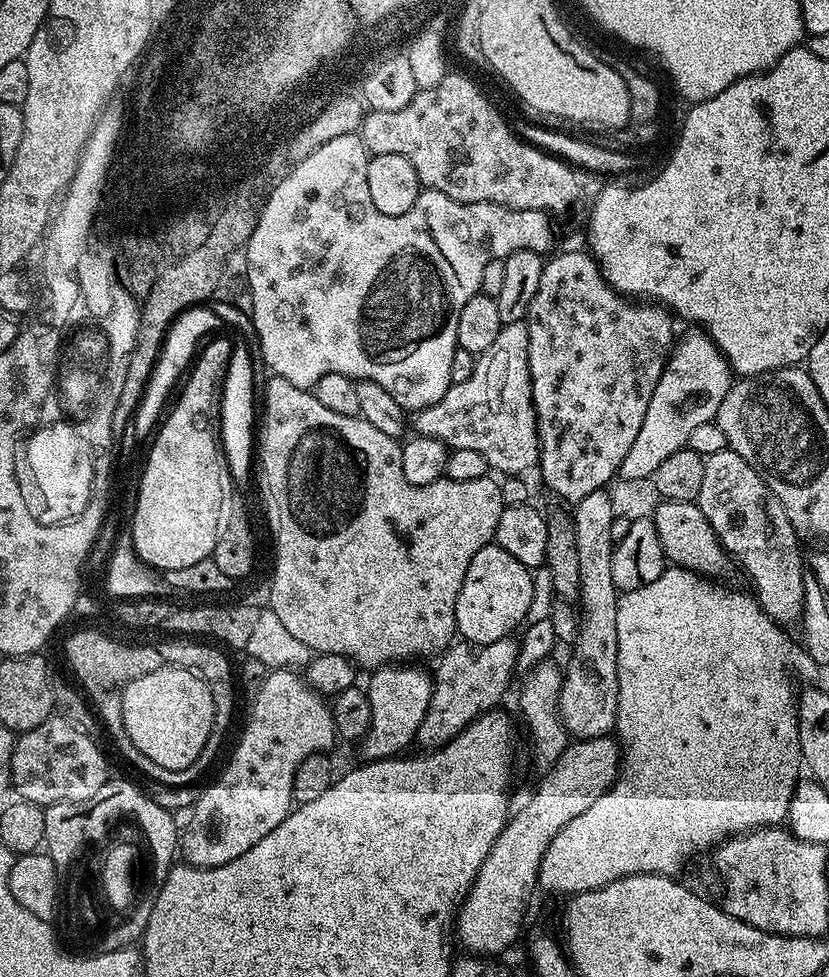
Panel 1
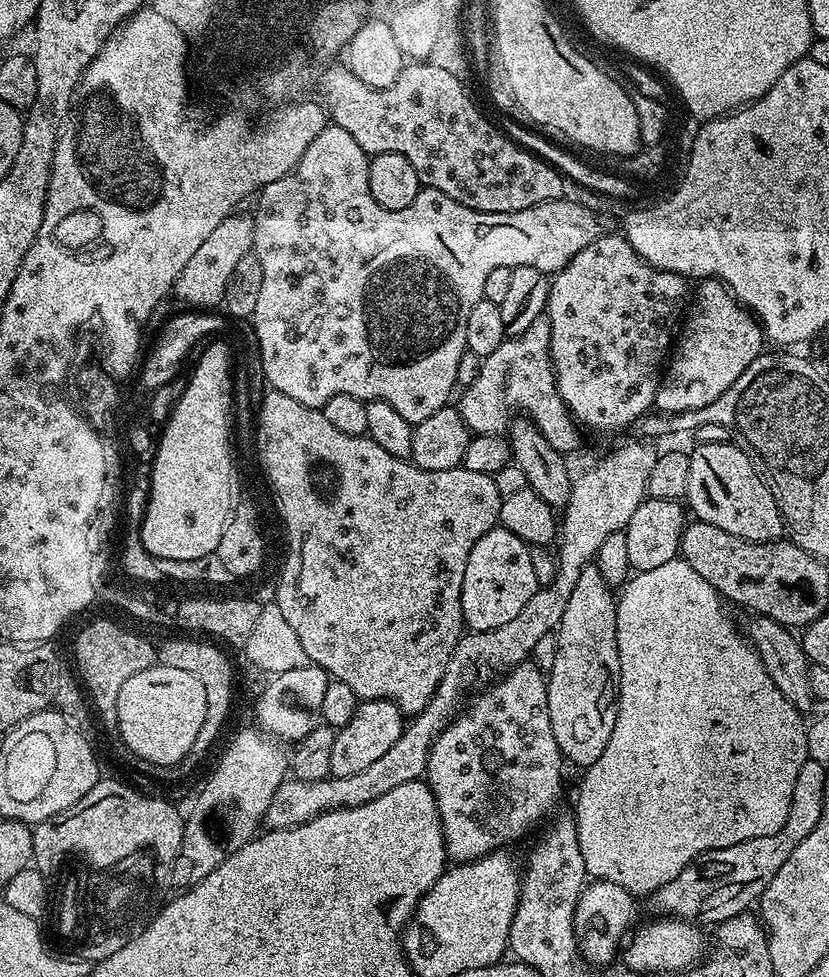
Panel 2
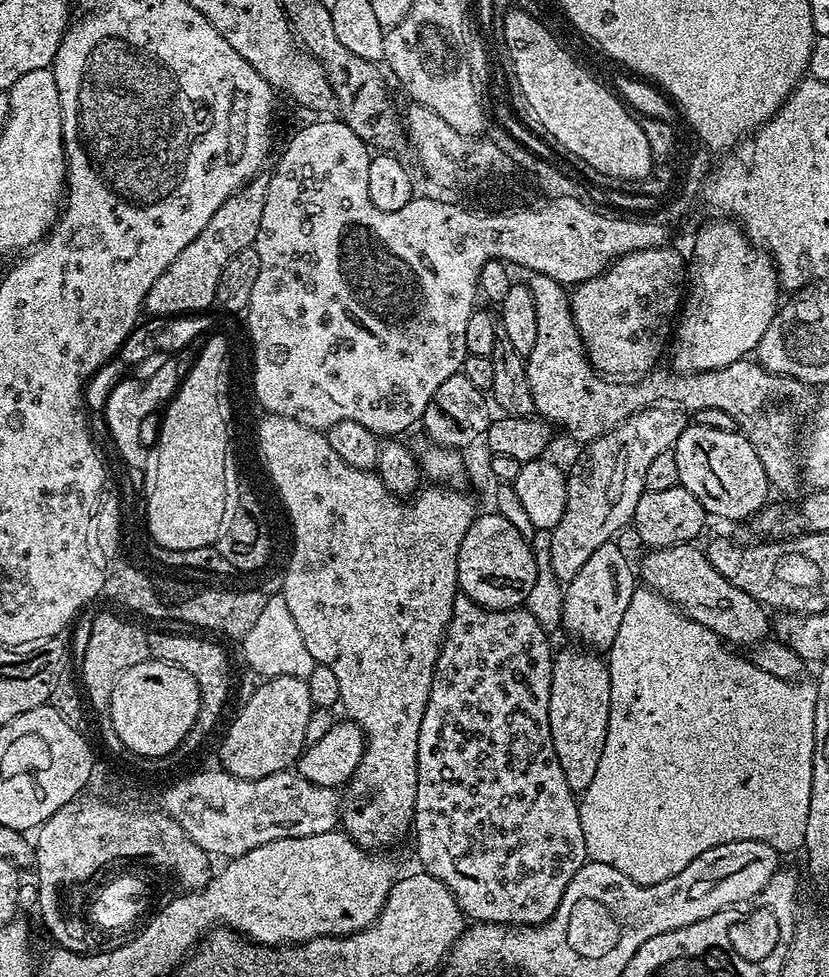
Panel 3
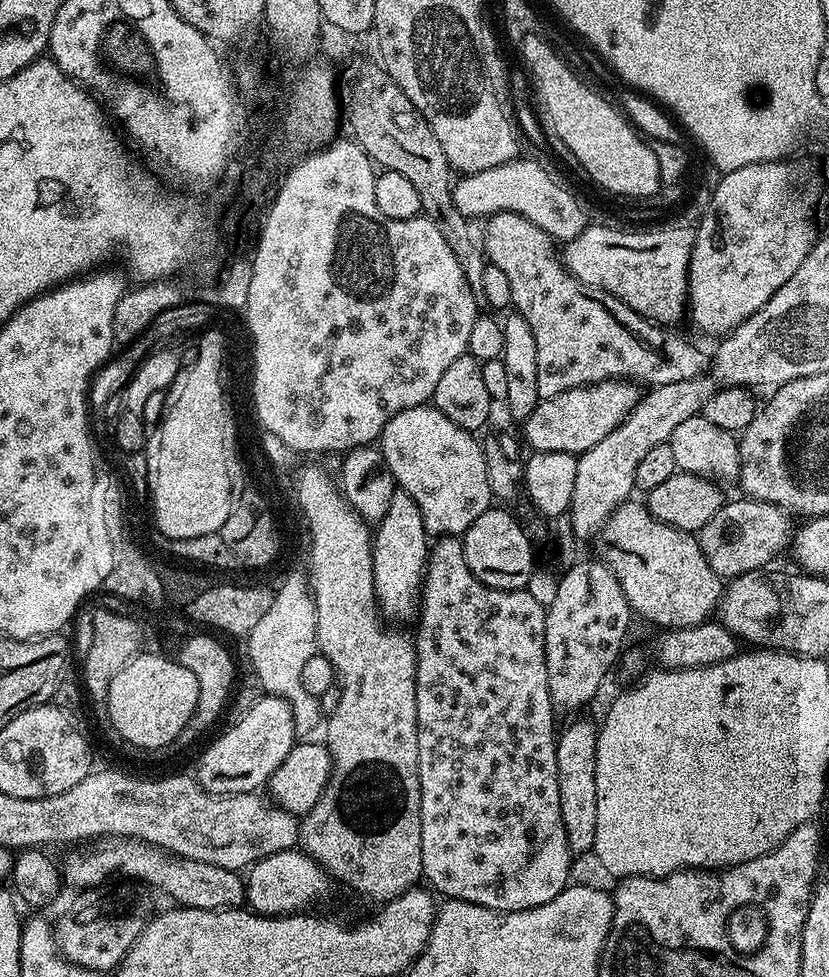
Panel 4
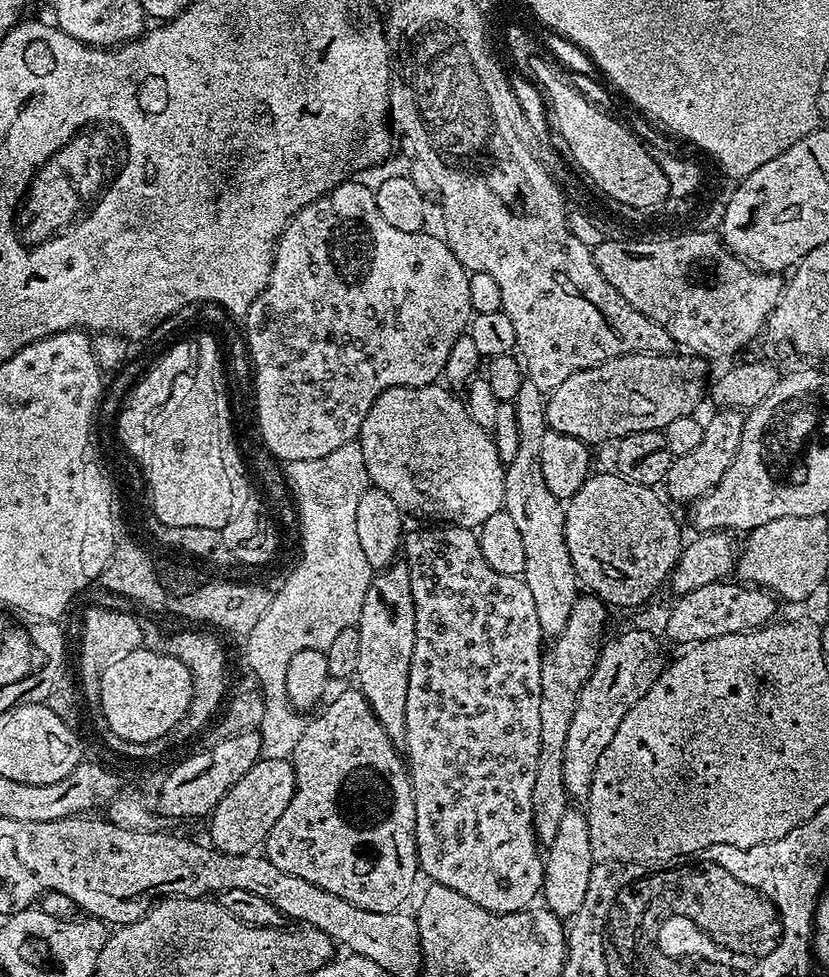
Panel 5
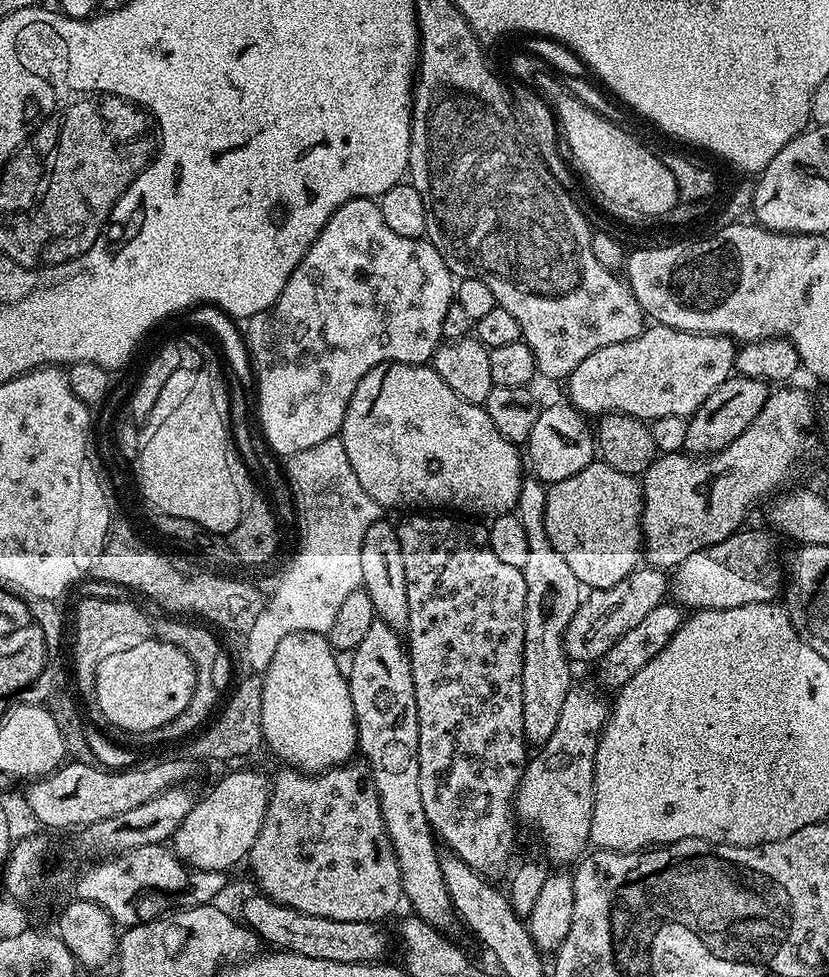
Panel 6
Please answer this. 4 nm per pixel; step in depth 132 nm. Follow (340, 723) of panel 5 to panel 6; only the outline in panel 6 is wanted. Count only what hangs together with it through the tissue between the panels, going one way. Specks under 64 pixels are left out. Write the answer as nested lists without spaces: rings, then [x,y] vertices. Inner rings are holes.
[[[349,762],[339,767],[327,768],[315,774],[300,771],[297,768],[281,767],[280,773],[270,780],[268,805],[262,818],[262,828],[258,830],[258,838],[254,838],[254,846],[248,851],[247,867],[252,867],[252,876],[261,893],[268,899],[288,906],[302,914],[318,914],[318,918],[338,918],[338,922],[384,922],[384,919],[402,904],[402,878],[398,870],[398,858],[394,854],[394,846],[386,834],[386,826],[382,822],[382,810],[378,802],[378,790],[372,784],[372,775],[368,772],[367,763]]]

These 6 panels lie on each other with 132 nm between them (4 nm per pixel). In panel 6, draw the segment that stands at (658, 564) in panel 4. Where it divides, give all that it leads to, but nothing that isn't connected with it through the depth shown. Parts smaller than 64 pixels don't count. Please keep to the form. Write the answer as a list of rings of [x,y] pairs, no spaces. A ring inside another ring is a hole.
[[[593,462],[578,470],[578,474],[570,474],[570,478],[562,478],[562,482],[548,488],[544,525],[554,550],[562,554],[566,566],[570,566],[574,578],[578,578],[585,589],[609,588],[618,586],[618,582],[627,580],[630,573],[641,567],[644,533],[640,531],[640,519],[643,513],[641,481],[635,476],[627,476],[614,470],[614,466],[609,464]]]

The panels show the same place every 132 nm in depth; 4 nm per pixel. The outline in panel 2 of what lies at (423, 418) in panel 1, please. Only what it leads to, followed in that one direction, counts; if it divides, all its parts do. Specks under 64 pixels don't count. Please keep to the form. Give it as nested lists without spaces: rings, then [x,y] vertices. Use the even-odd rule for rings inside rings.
[[[547,315],[534,318],[534,322],[530,322],[530,326],[526,330],[522,330],[522,334],[508,336],[502,342],[502,346],[498,346],[498,350],[494,350],[494,354],[483,357],[480,361],[478,378],[474,378],[474,382],[470,382],[470,386],[459,394],[461,396],[458,411],[460,417],[466,422],[469,433],[478,436],[499,436],[507,433],[513,417],[523,414],[536,424],[538,430],[554,450],[569,454],[580,444],[581,429],[568,413],[568,407],[562,402],[556,389],[556,371],[552,368],[550,322]]]

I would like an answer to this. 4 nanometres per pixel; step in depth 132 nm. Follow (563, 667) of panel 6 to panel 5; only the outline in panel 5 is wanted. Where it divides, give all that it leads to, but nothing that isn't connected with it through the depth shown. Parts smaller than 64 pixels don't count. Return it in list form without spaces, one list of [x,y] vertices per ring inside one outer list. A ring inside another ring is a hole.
[[[525,378],[522,386],[518,386],[518,398],[514,403],[518,418],[518,450],[504,470],[503,511],[514,518],[514,526],[522,538],[522,551],[526,554],[523,577],[534,598],[538,626],[545,637],[554,638],[562,626],[566,626],[566,618],[578,595],[578,581],[574,562],[570,562],[570,550],[566,550],[564,504],[550,494],[546,478],[542,478],[542,437],[550,430],[544,413],[546,393]]]

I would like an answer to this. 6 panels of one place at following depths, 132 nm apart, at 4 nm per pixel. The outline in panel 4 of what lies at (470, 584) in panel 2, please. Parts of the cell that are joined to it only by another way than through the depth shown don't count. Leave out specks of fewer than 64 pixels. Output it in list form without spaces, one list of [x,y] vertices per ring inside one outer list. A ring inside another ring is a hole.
[[[489,506],[485,512],[478,514],[474,526],[464,531],[464,557],[472,573],[486,586],[498,590],[527,589],[538,563],[532,557],[532,544],[528,541],[523,526],[504,508],[507,507]]]

